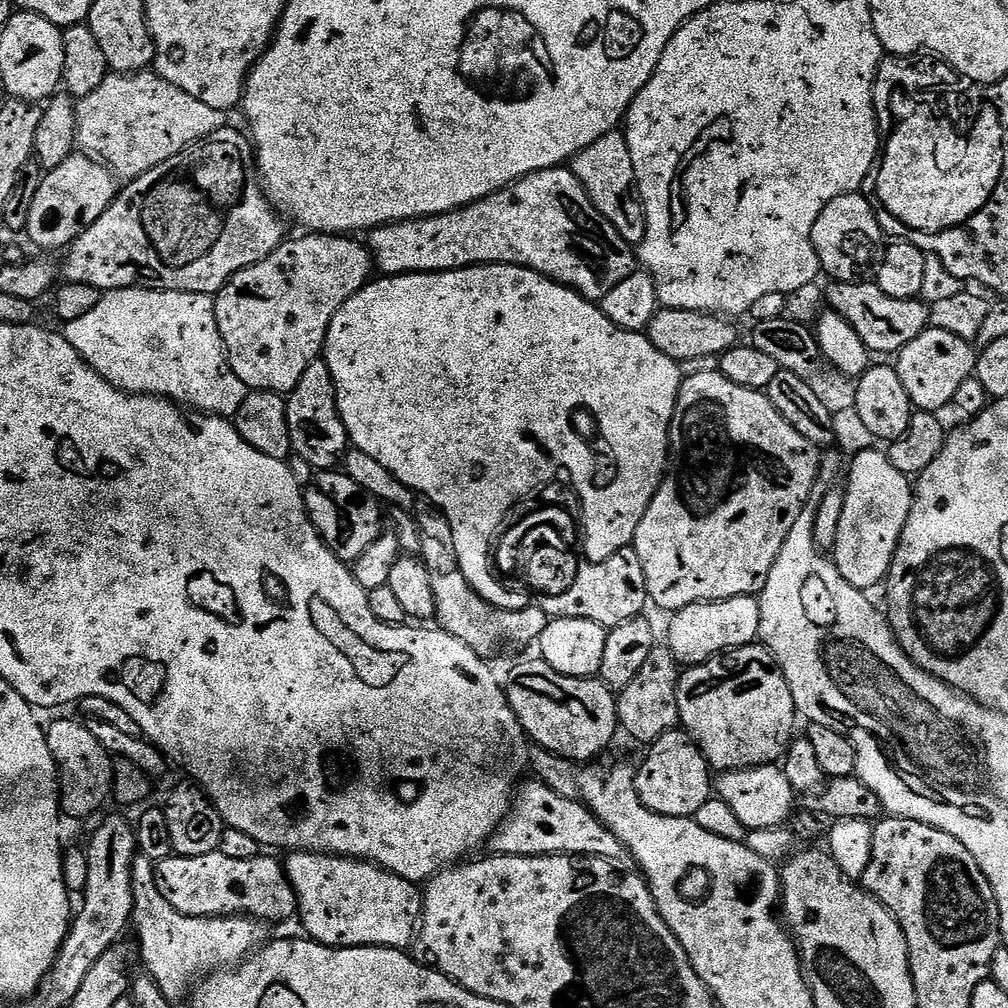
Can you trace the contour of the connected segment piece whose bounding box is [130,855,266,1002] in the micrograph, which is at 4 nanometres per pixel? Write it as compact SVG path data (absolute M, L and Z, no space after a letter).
M137 855L132 862L132 916L131 927L136 927L140 939L140 956L144 959L143 971L162 990L166 999L179 1002L189 995L198 978L217 970L227 969L248 959L249 955L265 943L265 925L250 916L183 916L162 898L156 889L153 861Z

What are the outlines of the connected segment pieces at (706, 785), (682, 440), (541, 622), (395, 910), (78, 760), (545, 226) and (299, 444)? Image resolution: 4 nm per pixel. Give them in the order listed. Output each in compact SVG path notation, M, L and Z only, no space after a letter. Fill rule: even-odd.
M673 730L659 736L647 752L648 757L634 772L638 798L649 810L663 816L695 817L698 806L713 795L714 780L692 737L683 730Z
M718 370L695 372L693 376L681 379L678 402L672 415L672 428L668 431L668 442L670 447L666 471L660 487L652 495L652 501L648 503L648 508L638 522L634 541L638 562L642 562L642 574L646 574L649 601L671 614L691 604L709 604L711 600L725 600L735 596L756 596L764 588L768 572L782 550L782 542L786 542L786 534L792 529L792 523L807 505L804 503L812 496L812 483L816 481L818 471L817 449L806 438L802 438L802 434L798 434L798 430L794 430L794 426L790 426L790 422L786 422L782 414L778 414L763 391L738 386Z
M451 570L445 576L436 576L432 581L434 602L436 603L435 623L441 632L448 632L458 642L466 642L470 650L479 656L492 658L499 648L509 644L512 648L524 648L527 644L535 645L542 630L546 630L548 615L539 606L526 606L522 610L502 610L488 604L466 582L458 570Z
M293 851L289 860L283 861L284 871L288 874L288 881L292 884L292 889L296 895L298 905L298 920L304 923L307 939L315 940L318 944L324 944L328 948L399 948L407 949L416 939L418 925L420 922L420 910L422 907L422 892L411 880L404 880L400 876L395 876L393 872L388 872L384 868L378 868L375 864L368 863L367 860L354 860L347 856L329 856L323 852L298 852Z
M56 720L47 725L46 735L50 754L54 754L56 770L60 777L60 811L72 820L84 820L92 816L104 800L109 799L112 791L112 762L113 757L90 734L87 723L79 724L76 720Z
M568 166L547 168L541 172L523 176L521 180L516 180L507 188L503 188L501 192L495 192L494 195L487 196L484 200L468 204L464 208L447 212L441 216L424 216L421 220L402 220L398 224L384 224L381 228L371 229L366 236L366 247L372 254L375 267L386 276L404 276L408 272L453 272L456 268L473 268L476 264L517 264L543 276L548 276L557 284L565 284L567 288L572 288L575 292L580 293L585 300L593 302L599 302L603 296L610 294L610 290L614 290L614 286L618 286L618 282L622 282L622 278L626 278L632 273L638 264L633 245L625 242L622 234L618 234L616 227L593 206L582 182L578 182L578 178Z
M317 358L310 366L306 366L306 374L302 374L302 378L298 378L298 386L294 386L294 390L287 393L286 401L286 422L289 423L292 452L296 456L300 455L312 467L312 470L335 469L341 463L345 453L349 451L350 441L348 431L336 405L336 387L332 381L328 365L324 363L323 359Z

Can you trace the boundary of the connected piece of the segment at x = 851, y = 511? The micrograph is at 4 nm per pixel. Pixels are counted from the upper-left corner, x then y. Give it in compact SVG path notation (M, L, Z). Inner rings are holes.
M878 451L858 452L851 457L848 489L838 508L836 542L830 548L838 574L842 574L850 586L861 590L885 583L914 495L909 477L894 470L887 455Z

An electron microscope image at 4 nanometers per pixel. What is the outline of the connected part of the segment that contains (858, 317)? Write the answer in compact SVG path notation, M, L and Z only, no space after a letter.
M839 282L831 285L828 292L827 307L837 312L858 330L858 338L867 346L869 353L892 352L898 354L918 334L929 327L929 305L924 300L903 300L902 298L890 298L875 282L861 282L858 284L842 284Z

